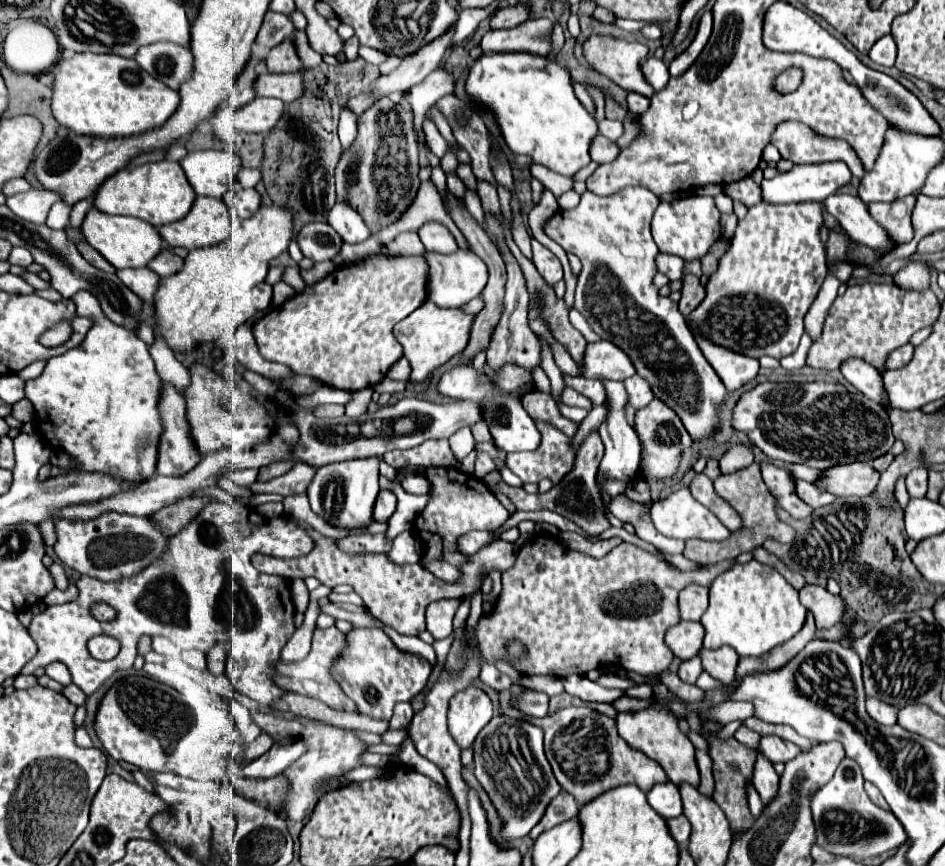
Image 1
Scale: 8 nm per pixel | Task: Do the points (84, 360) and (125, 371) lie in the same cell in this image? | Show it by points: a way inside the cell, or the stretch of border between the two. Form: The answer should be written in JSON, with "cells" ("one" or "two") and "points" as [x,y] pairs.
{"cells":"one","points":[[105,369]]}

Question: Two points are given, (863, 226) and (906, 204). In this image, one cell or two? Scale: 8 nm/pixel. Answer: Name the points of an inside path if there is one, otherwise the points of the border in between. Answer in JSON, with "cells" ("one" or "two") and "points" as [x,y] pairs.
{"cells":"two","points":[[867,205],[868,212],[872,215],[873,221],[876,221],[888,233],[888,236],[891,238],[892,246]]}

